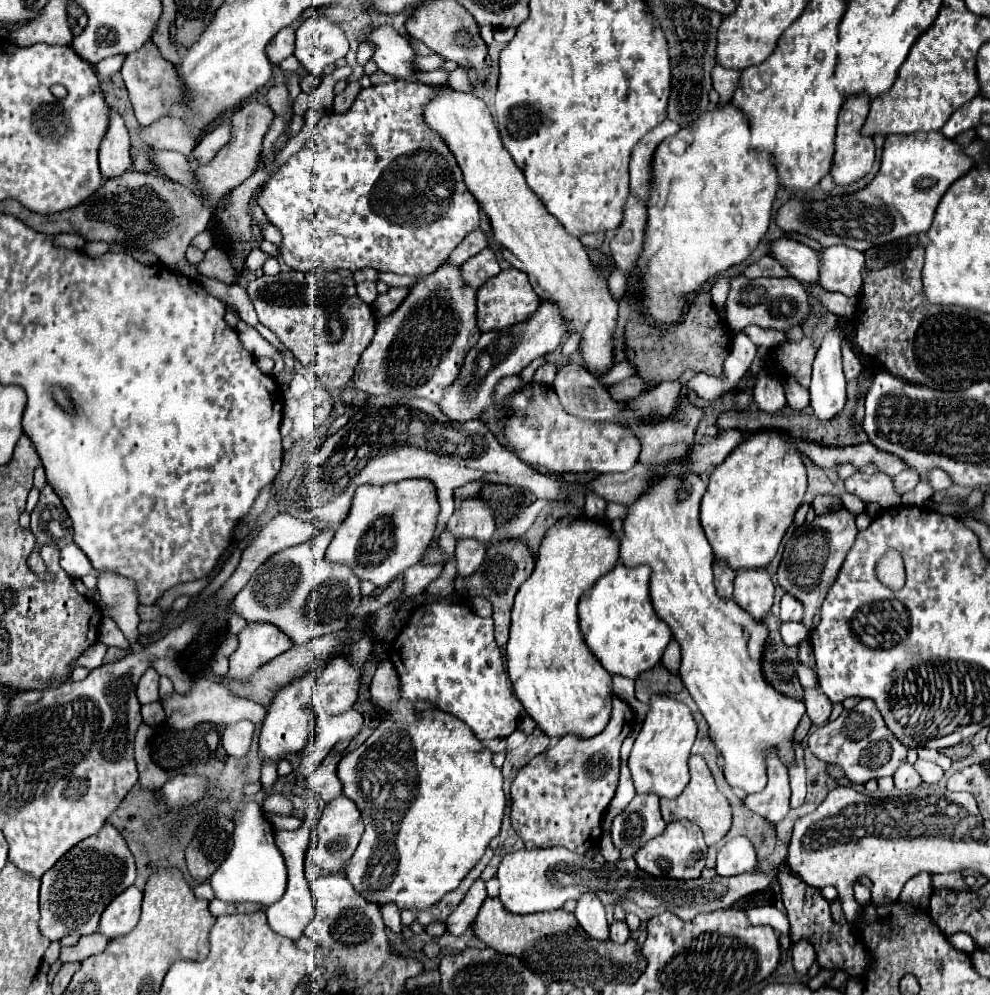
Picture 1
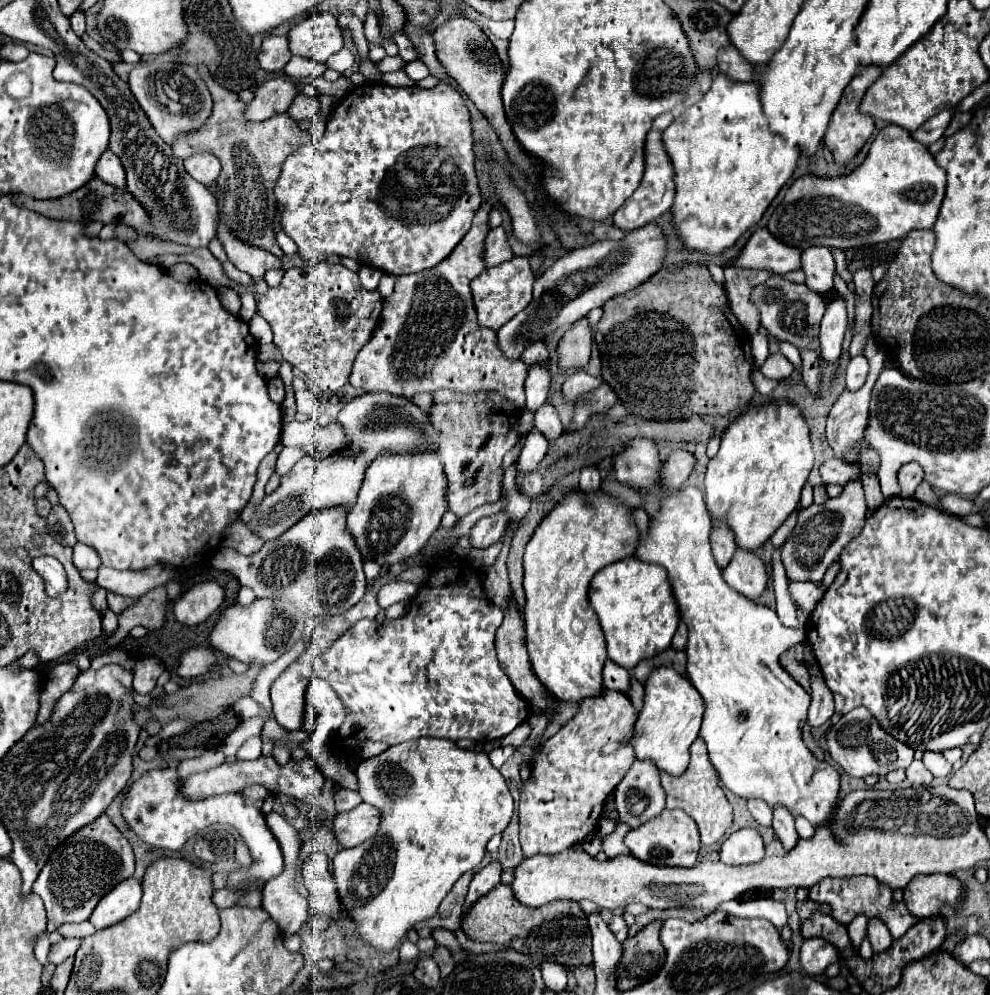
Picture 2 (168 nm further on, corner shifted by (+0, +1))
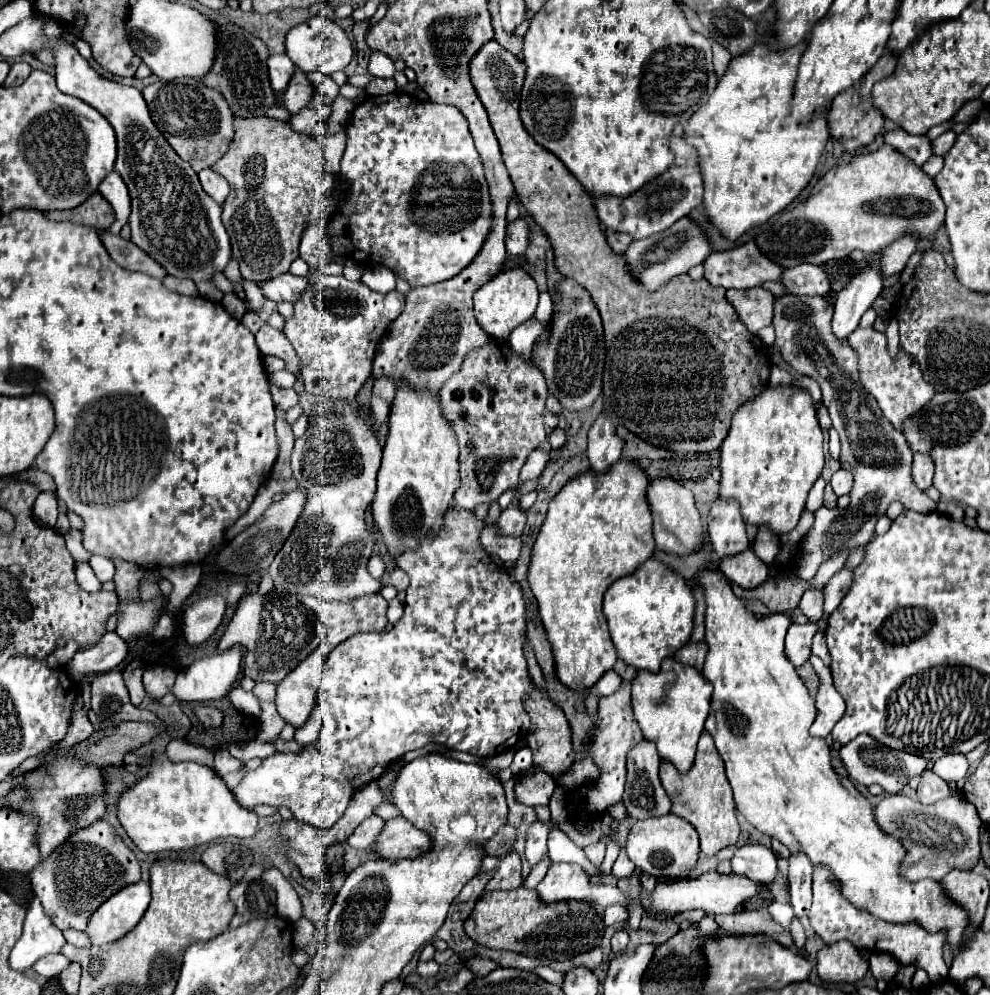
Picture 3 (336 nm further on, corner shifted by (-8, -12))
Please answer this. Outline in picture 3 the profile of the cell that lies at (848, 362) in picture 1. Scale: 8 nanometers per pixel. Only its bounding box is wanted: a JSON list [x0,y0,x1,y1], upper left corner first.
[848,328,934,430]

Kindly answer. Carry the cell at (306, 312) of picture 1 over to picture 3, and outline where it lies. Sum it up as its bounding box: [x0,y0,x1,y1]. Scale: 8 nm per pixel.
[284,274,404,400]

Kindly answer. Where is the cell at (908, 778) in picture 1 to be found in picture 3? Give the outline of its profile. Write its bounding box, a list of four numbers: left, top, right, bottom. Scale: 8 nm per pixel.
[918,770,950,804]

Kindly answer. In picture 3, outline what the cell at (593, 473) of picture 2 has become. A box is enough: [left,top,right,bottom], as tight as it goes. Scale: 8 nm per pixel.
[588,414,622,472]

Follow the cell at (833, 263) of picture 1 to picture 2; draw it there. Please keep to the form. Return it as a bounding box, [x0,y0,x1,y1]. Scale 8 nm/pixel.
[800,247,834,293]

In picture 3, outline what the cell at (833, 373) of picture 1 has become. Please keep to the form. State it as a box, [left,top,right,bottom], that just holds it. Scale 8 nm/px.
[832,252,882,340]

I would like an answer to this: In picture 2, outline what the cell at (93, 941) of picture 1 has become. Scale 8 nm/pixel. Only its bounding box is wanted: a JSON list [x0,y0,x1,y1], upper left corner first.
[50,939,80,965]

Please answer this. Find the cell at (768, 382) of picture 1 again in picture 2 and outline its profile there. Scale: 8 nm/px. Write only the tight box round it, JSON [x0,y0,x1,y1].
[752,333,768,367]

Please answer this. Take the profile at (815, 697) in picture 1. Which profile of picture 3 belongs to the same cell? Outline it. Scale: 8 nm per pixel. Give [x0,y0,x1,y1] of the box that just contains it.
[810,654,844,738]

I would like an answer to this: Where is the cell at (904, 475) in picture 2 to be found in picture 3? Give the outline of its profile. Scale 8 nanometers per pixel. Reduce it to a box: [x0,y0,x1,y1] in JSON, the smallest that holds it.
[912,454,934,492]

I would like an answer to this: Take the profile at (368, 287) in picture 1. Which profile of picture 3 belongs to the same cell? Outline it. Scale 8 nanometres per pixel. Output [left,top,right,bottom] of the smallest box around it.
[362,266,396,294]

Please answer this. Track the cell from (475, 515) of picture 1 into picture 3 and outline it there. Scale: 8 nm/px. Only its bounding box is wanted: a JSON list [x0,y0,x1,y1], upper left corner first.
[440,340,548,510]

